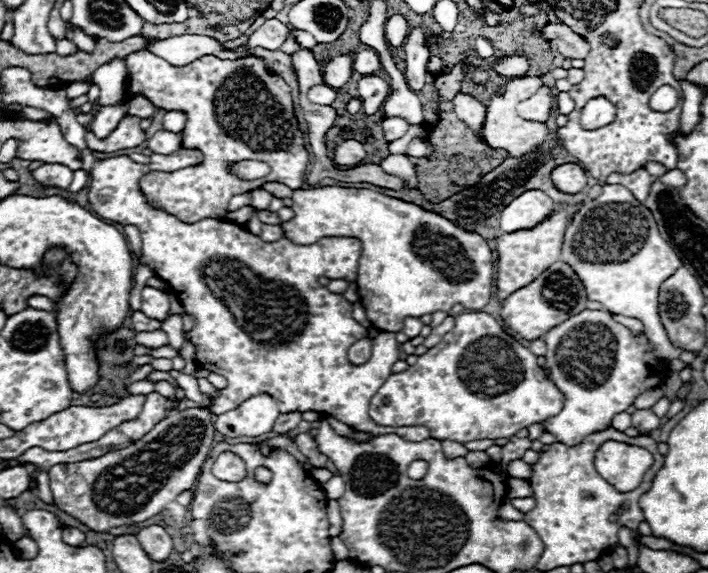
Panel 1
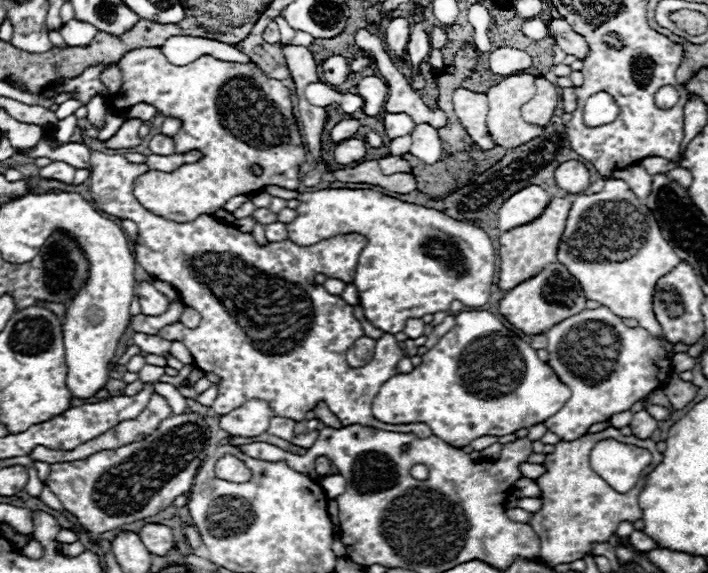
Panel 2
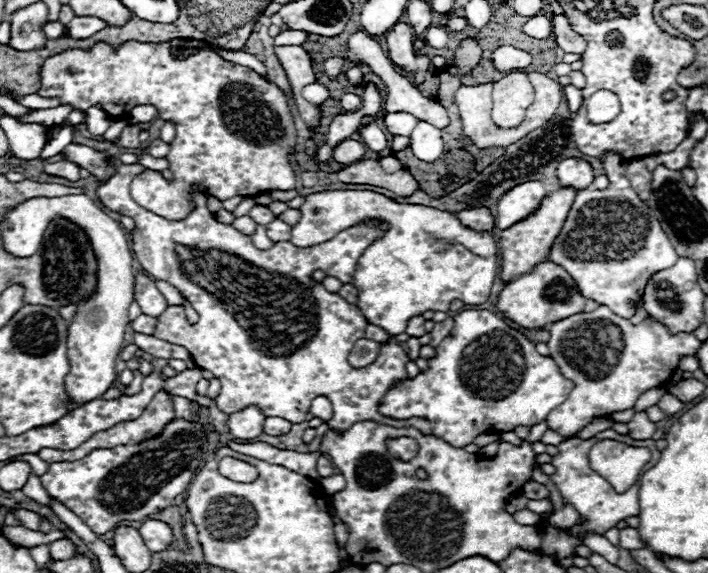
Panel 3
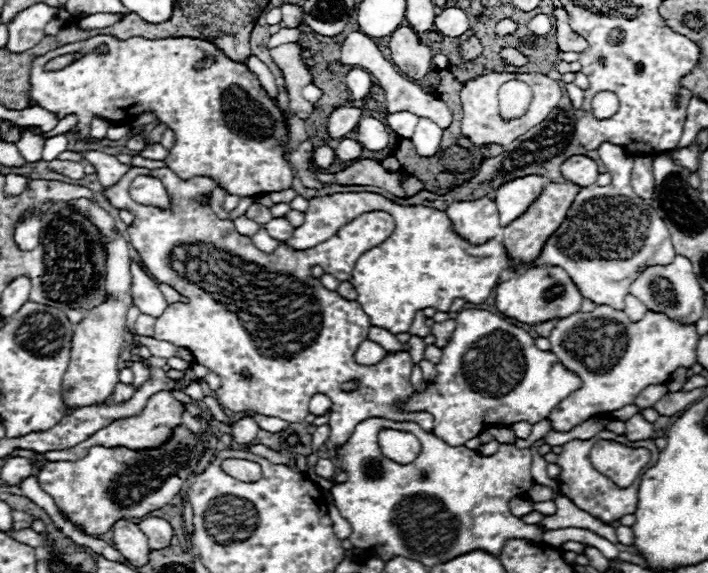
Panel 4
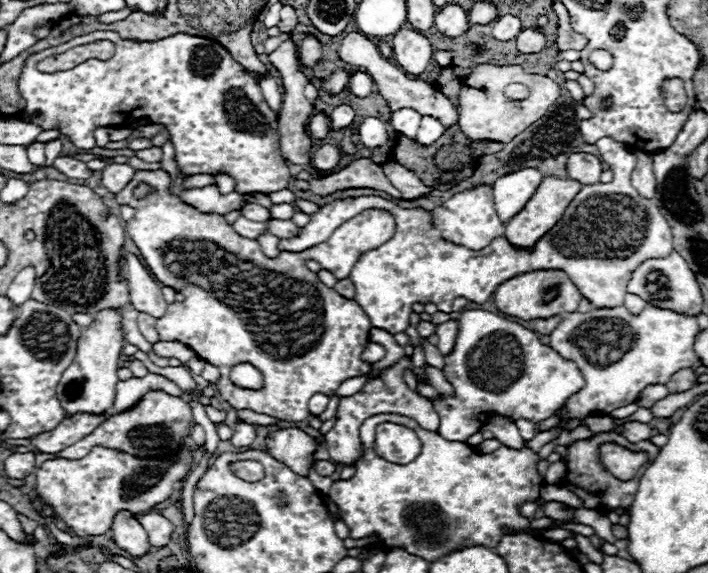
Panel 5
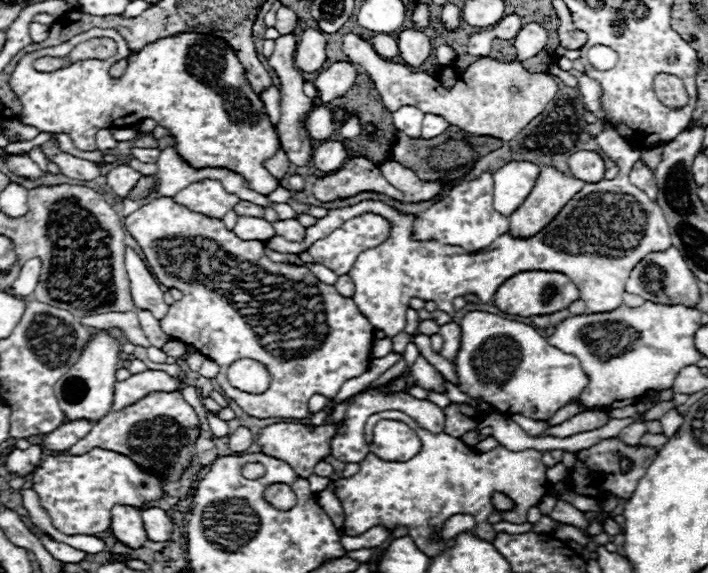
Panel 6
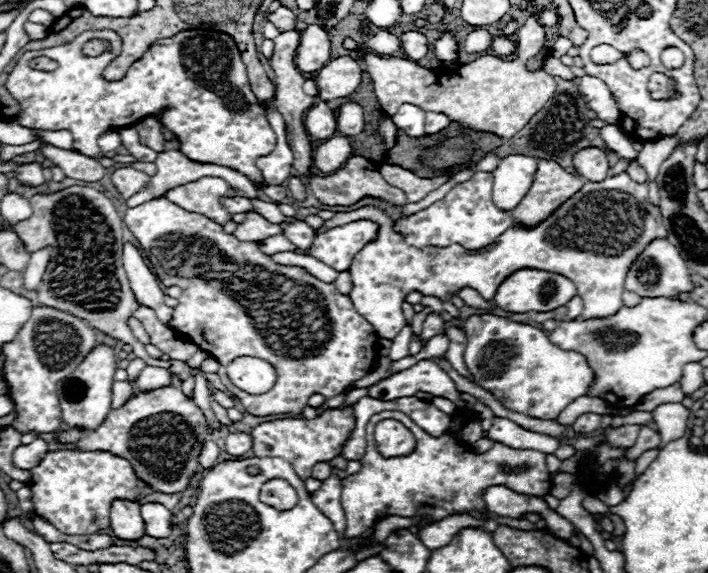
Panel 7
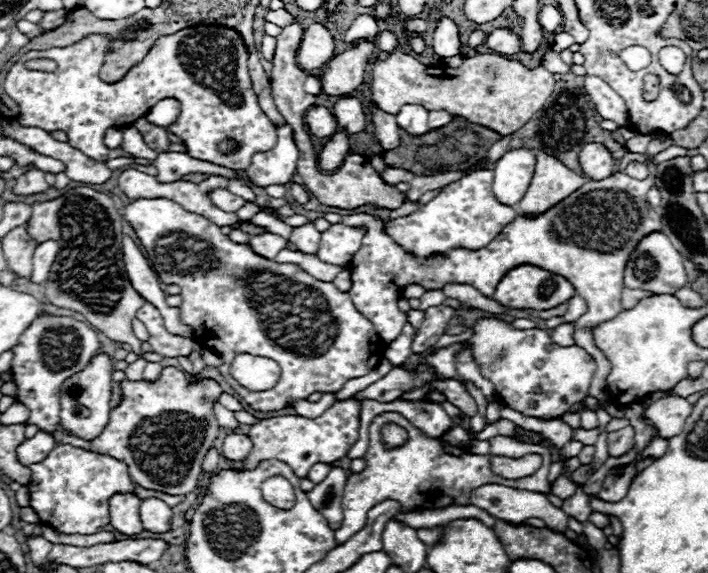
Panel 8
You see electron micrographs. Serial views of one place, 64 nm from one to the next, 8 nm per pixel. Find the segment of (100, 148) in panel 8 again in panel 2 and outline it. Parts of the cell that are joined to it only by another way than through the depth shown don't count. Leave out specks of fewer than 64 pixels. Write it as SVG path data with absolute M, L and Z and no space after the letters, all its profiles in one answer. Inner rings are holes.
M134 48L126 52L118 62L88 66L76 78L52 80L46 90L74 94L72 98L78 100L82 106L86 106L92 96L100 94L108 98L108 104L114 110L128 110L134 104L146 102L156 106L158 112L164 116L180 118L182 128L174 136L174 152L186 154L198 150L202 152L202 158L192 164L182 164L172 172L146 172L134 182L134 196L138 198L138 202L146 210L162 218L176 222L190 222L202 212L214 214L216 208L224 208L224 204L236 194L252 194L262 190L264 186L280 186L286 190L296 190L300 182L298 168L304 162L304 148L302 148L302 138L298 134L296 118L292 114L290 92L288 88L282 86L282 82L268 78L256 64L232 64L232 62L218 62L212 56L200 56L186 66L174 66L164 58L160 48ZM108 66L116 66L122 76L122 86L116 94L110 94L100 80L100 74ZM252 164L262 166L260 176L252 174Z

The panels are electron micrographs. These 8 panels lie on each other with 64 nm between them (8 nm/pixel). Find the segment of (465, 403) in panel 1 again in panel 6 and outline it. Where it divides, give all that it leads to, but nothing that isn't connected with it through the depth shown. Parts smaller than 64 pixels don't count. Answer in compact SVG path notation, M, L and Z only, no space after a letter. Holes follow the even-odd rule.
M468 312L462 322L462 346L456 358L456 374L460 378L460 390L496 406L506 414L524 414L534 420L550 420L562 406L574 402L588 386L588 376L574 354L564 354L562 350L548 344L548 340L532 326L506 320L490 312ZM450 404L444 410L444 414L446 414L446 428L444 428L444 432L454 436L454 438L460 438L470 428L476 428L480 418L482 418L478 408L472 408L468 404Z

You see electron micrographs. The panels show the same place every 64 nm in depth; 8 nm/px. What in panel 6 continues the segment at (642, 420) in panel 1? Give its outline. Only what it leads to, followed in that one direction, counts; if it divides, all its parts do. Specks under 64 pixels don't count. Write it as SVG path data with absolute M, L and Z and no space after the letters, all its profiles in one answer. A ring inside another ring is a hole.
M634 422L634 424L626 426L626 428L618 434L618 438L620 438L624 444L628 444L628 446L636 446L644 432L646 432L646 426L644 426L642 422Z

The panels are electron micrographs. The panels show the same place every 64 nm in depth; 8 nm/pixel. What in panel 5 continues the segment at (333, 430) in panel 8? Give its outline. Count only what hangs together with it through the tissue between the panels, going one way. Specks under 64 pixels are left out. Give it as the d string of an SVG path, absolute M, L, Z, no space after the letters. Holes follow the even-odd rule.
M274 428L266 436L266 452L300 476L306 476L314 464L318 444L320 438L312 438L300 428Z

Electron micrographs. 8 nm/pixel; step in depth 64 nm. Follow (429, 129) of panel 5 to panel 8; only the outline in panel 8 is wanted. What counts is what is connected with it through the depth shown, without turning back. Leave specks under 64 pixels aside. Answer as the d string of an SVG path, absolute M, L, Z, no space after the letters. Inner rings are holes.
M432 110L430 116L428 116L428 126L430 126L430 130L434 130L438 126L446 126L450 120L452 120L450 112L446 112L446 110Z

